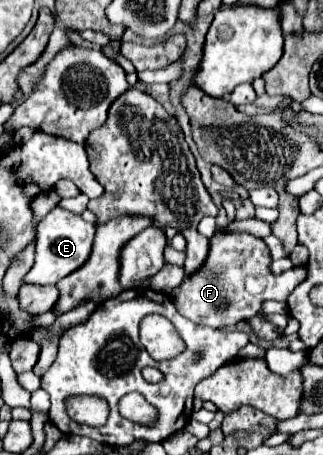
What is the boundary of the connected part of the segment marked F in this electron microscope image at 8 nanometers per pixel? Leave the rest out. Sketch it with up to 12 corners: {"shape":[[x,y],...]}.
{"shape":[[214,232],[170,296],[210,328],[286,302],[304,266],[270,272],[264,240]]}

